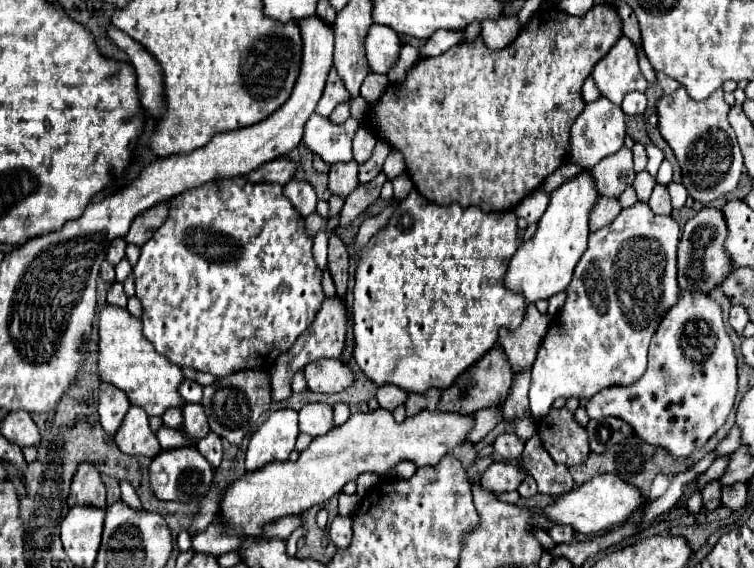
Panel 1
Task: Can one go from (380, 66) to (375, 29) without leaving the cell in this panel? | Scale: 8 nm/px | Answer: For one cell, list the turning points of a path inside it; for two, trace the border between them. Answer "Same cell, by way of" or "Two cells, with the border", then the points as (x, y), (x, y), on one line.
Same cell, by way of (373, 48)

